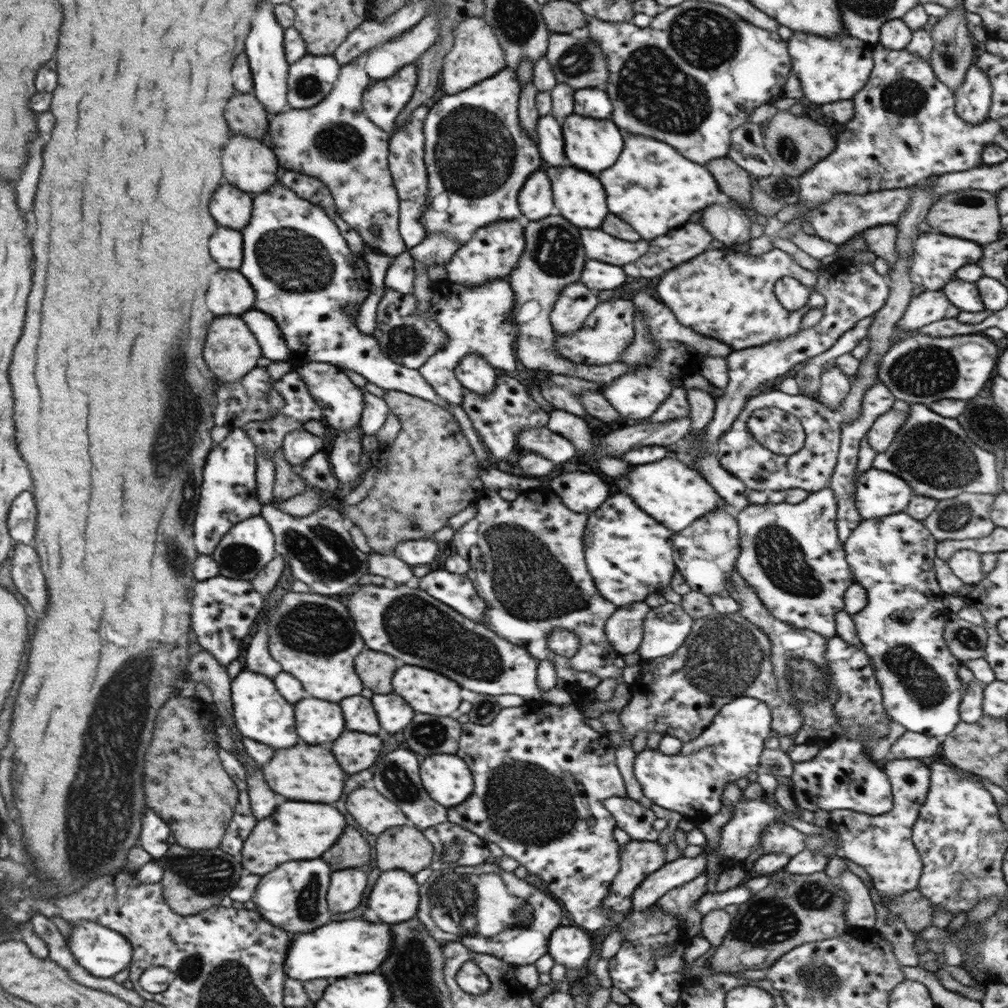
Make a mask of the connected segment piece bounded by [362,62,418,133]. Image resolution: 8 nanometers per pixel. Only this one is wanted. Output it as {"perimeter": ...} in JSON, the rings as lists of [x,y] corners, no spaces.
{"perimeter":[[[415,62],[398,69],[394,76],[375,81],[362,95],[365,115],[384,132],[394,131],[394,120],[410,102],[418,80]]]}

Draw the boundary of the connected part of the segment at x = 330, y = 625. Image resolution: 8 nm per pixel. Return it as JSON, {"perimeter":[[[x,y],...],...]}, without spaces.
{"perimeter":[[[288,591],[275,609],[267,614],[267,623],[270,625],[268,632],[268,650],[276,662],[282,665],[286,672],[296,676],[304,690],[320,700],[328,702],[340,702],[342,698],[356,696],[362,692],[362,682],[356,676],[354,670],[355,658],[365,649],[365,642],[356,630],[354,619],[350,616],[347,606],[332,599],[316,593],[299,593]]]}

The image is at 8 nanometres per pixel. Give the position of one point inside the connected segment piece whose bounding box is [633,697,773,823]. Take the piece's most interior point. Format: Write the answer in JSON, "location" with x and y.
{"location":[691,782]}

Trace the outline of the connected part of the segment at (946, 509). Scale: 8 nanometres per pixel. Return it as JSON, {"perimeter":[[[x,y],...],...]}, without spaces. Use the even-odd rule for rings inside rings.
{"perimeter":[[[963,493],[955,498],[938,501],[935,511],[923,519],[922,523],[937,541],[985,537],[996,527],[990,518],[992,503],[994,503],[994,495]]]}

